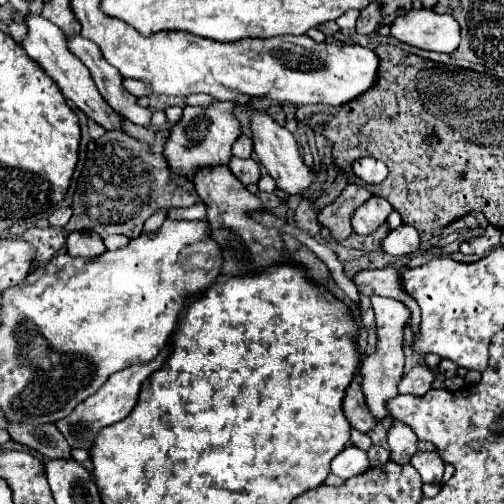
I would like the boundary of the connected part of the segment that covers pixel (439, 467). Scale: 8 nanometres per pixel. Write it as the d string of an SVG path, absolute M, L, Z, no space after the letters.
M418 451L410 465L420 473L422 481L424 483L434 483L434 485L440 485L442 483L442 475L444 475L444 461L440 459L438 453L424 453L424 451Z

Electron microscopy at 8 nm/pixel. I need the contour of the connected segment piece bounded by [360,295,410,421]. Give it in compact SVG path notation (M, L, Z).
M372 295L372 307L376 313L376 333L378 333L378 347L376 353L366 357L362 361L362 393L366 397L366 405L376 421L382 421L390 415L388 411L388 401L398 397L398 383L404 375L404 353L402 353L402 329L410 317L410 311L404 303L388 297L378 297Z

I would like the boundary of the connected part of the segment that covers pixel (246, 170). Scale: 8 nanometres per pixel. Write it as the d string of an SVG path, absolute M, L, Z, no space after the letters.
M232 157L228 167L230 167L232 175L242 185L252 185L252 183L258 183L258 179L260 179L260 167L254 159L236 159L236 157Z

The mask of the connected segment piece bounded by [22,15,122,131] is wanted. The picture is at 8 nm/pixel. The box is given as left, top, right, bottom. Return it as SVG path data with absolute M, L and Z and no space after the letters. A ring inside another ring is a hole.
M28 15L26 25L28 25L28 37L22 43L24 51L46 71L46 75L50 79L54 79L58 83L64 97L74 101L74 105L80 111L84 111L92 121L102 125L106 131L122 131L122 117L102 99L102 95L98 93L94 79L90 77L90 71L86 69L86 65L68 51L64 31L60 27L56 27L54 23L46 21L42 15Z

